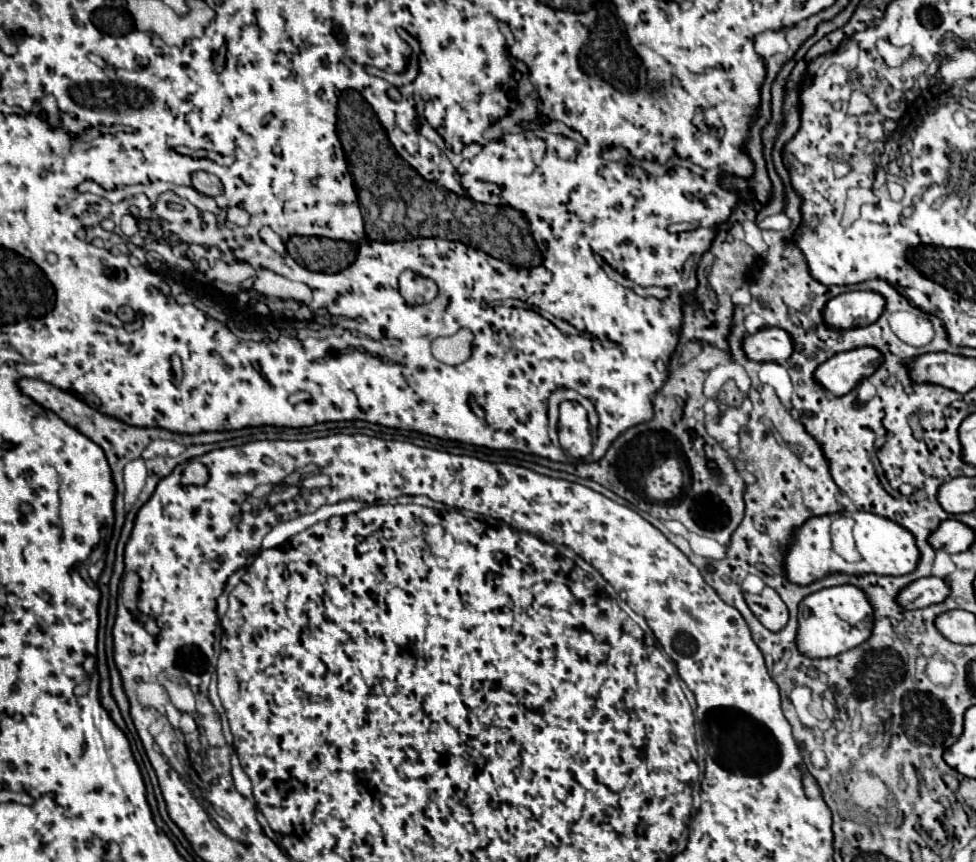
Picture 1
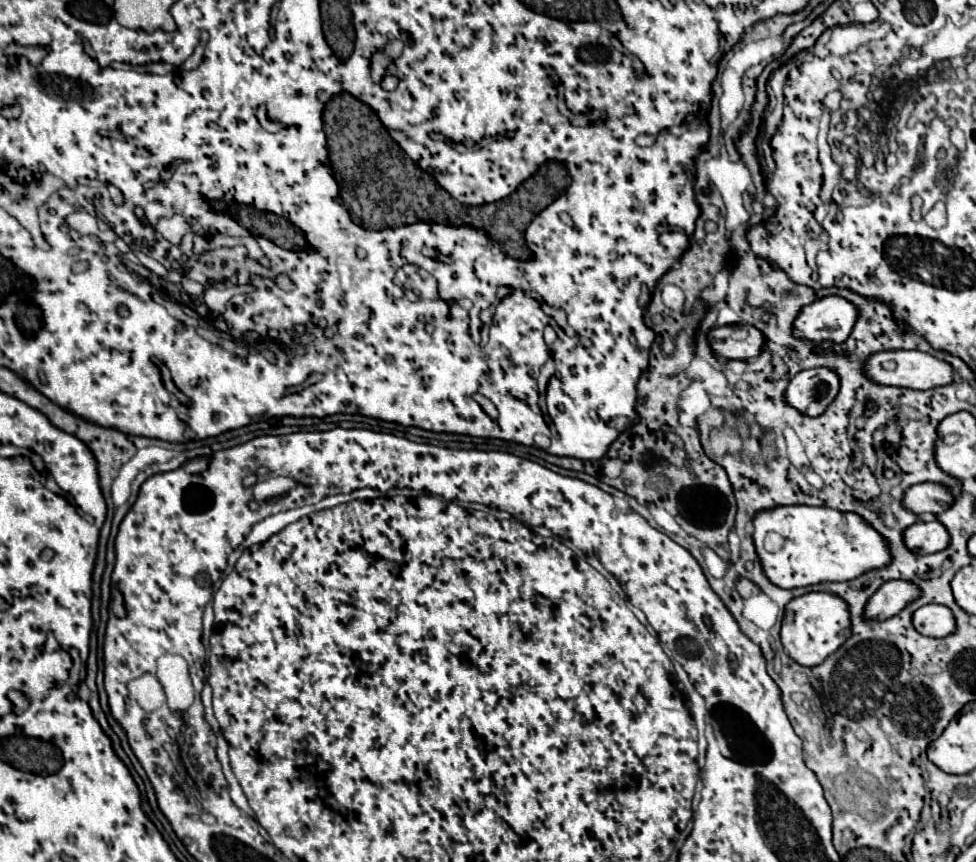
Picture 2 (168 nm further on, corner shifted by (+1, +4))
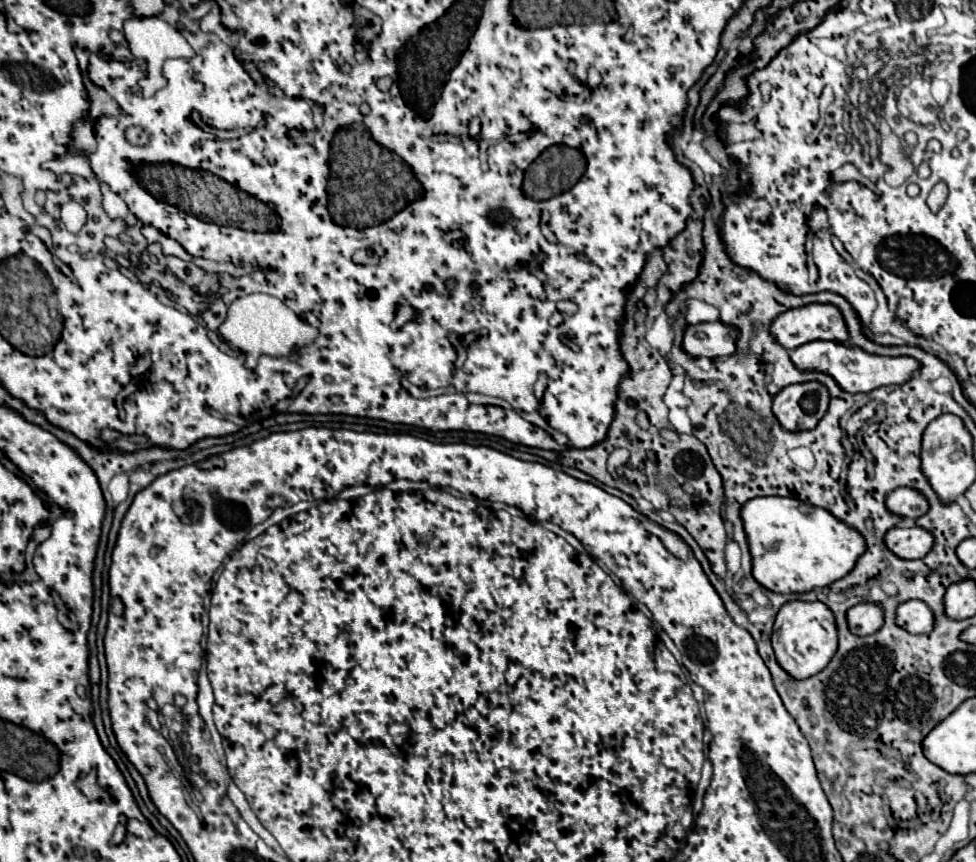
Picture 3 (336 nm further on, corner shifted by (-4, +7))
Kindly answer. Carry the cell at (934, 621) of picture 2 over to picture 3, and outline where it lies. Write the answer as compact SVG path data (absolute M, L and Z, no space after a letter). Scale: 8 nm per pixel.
M907 600L897 606L895 624L911 634L923 634L933 630L933 612L921 600Z

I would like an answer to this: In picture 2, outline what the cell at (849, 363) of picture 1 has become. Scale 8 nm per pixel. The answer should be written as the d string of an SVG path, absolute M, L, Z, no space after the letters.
M830 367L800 371L786 389L786 401L806 415L820 415L838 395L840 377Z

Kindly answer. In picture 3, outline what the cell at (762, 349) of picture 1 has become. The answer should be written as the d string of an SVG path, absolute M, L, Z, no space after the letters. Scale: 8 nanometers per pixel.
M703 322L685 328L681 346L693 358L697 356L721 358L721 356L731 356L735 352L735 342L737 342L737 330L721 322L711 322L711 324Z

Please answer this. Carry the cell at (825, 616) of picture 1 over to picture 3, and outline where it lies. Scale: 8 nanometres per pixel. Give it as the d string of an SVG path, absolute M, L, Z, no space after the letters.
M787 602L777 612L771 646L777 664L795 680L805 680L821 672L837 650L837 628L831 610L823 602Z

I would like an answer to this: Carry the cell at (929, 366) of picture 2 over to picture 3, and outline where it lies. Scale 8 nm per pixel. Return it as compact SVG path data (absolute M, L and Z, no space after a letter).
M813 340L809 344L803 344L801 348L795 348L791 352L791 360L795 368L801 368L801 372L825 372L831 376L837 386L843 392L871 392L881 386L893 386L893 384L903 384L907 382L917 370L919 362L907 356L901 358L889 358L889 356L875 356L867 354L857 346L851 346L849 342L825 342L825 340Z

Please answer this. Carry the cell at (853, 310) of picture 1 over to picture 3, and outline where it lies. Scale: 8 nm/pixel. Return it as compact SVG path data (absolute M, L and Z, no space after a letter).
M809 304L777 316L769 328L777 344L795 350L813 340L847 342L847 328L841 312L831 304Z

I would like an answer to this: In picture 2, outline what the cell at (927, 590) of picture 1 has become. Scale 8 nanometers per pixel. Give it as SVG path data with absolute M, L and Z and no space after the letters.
M892 579L886 581L868 601L866 617L888 619L898 615L906 605L916 601L922 595L922 589L912 581Z

